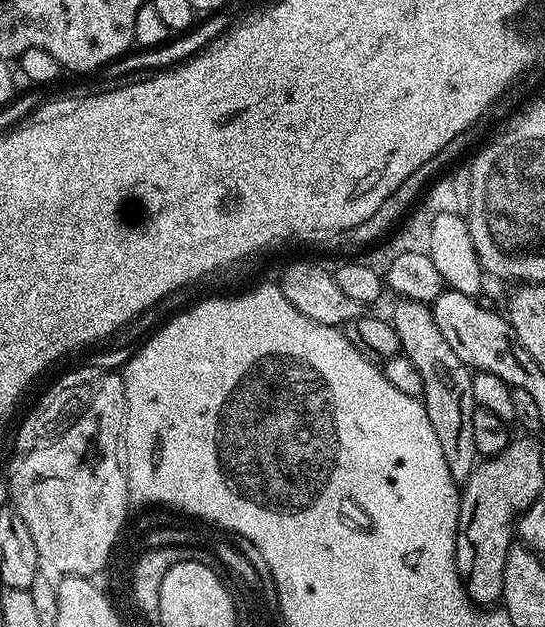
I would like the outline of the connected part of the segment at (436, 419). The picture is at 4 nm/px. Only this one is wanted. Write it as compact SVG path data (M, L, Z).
M401 300L396 304L398 306L393 310L391 321L399 336L400 353L405 354L407 360L411 360L411 364L415 364L415 368L419 368L419 376L423 376L423 392L420 399L425 403L427 420L431 420L431 428L435 428L435 437L443 447L443 460L447 460L447 472L451 474L454 482L464 484L479 461L479 455L475 448L475 435L471 425L471 416L475 409L471 392L473 374L470 367L465 366L463 360L459 360L459 356L455 356L455 352L447 344L447 339L443 337L443 332L439 332L439 324L435 324L433 311L426 303Z

